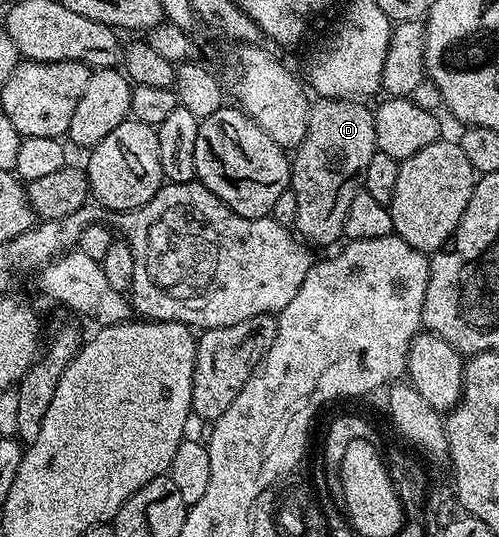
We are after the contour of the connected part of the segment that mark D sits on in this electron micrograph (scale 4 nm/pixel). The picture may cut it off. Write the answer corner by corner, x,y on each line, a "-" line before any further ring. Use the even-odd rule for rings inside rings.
332,98
318,99
311,104
306,134
297,149
293,150
290,163
290,189
296,195
296,219
293,228
301,240
311,246
330,245
344,234
344,219
352,198
364,189
364,171
368,162
378,152
376,143
376,123
371,106
358,99

